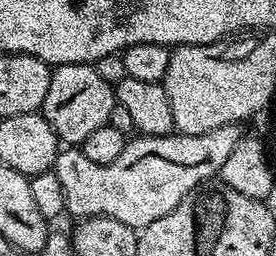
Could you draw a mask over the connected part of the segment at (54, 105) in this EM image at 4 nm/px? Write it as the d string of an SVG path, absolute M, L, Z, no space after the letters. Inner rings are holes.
M79 62L57 66L50 76L50 89L42 113L57 138L64 144L79 144L91 136L97 128L108 125L110 112L118 105L113 83L98 76L95 65Z

